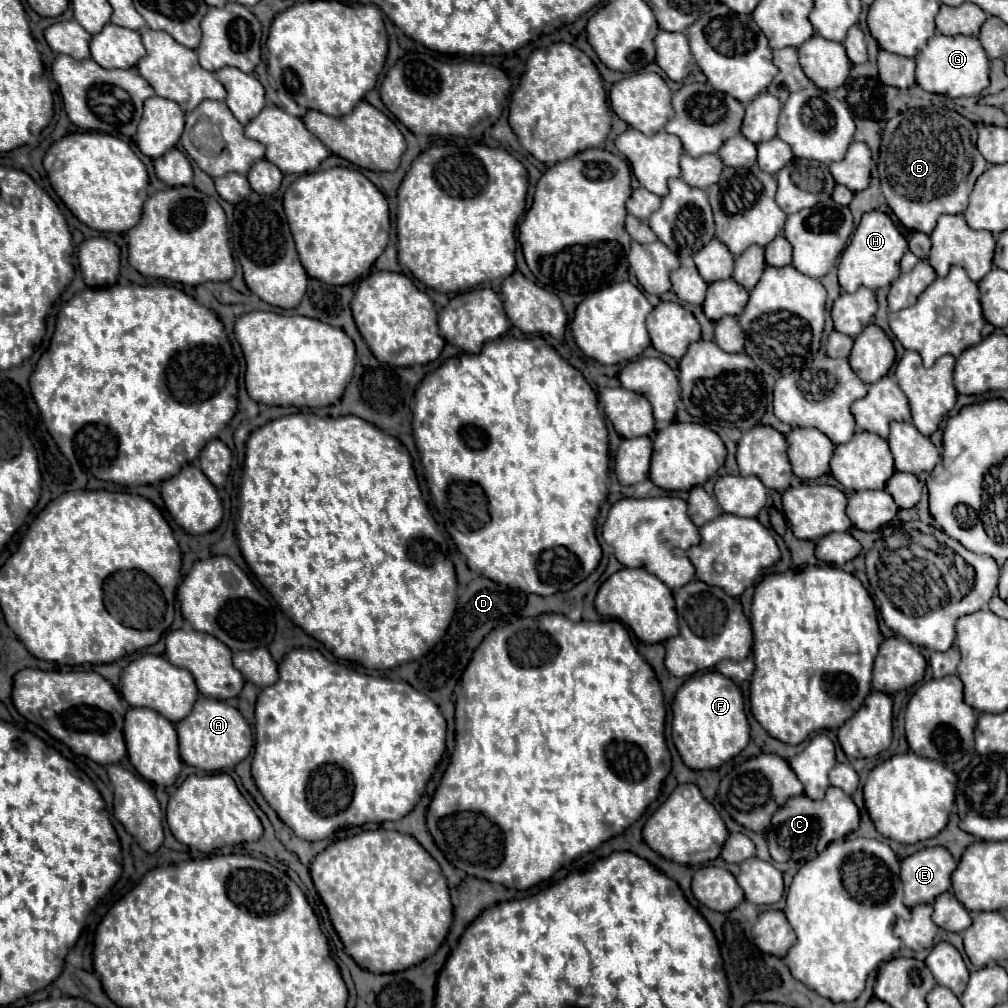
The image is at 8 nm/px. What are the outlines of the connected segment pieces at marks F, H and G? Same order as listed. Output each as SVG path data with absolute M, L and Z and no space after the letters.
M717 670L687 678L673 700L671 736L685 766L693 770L719 768L737 756L749 742L749 722L743 712L743 696L739 686Z
M873 210L863 214L851 244L847 246L847 250L841 256L837 274L839 274L839 284L845 292L855 292L859 286L867 286L871 290L889 286L893 282L893 278L899 276L899 262L903 258L903 254L907 252L907 240L905 236L897 230L895 222L881 210Z
M937 32L919 54L915 78L923 90L933 94L947 94L951 98L977 96L989 86L989 58L975 36L945 36Z

